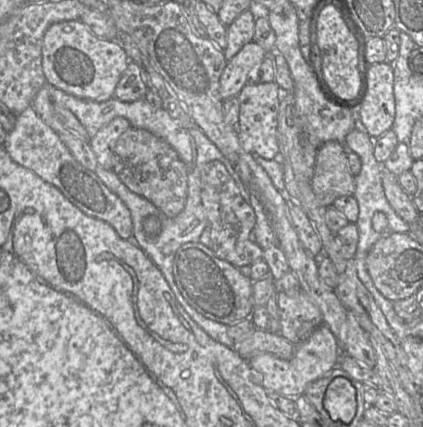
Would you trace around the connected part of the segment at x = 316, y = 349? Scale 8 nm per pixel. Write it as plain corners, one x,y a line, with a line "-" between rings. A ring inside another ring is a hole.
321,324
308,339
296,345
294,355
290,359
282,360
274,355
261,353
247,362
253,371
260,374
261,386
265,391
297,398
304,395
311,382
325,376
334,367
339,367
339,358
340,346
336,337
325,324

